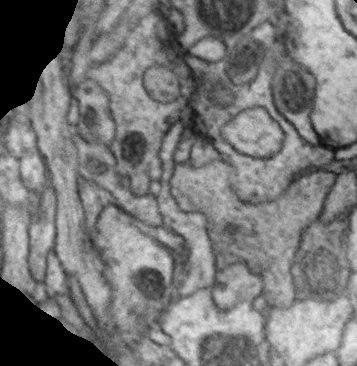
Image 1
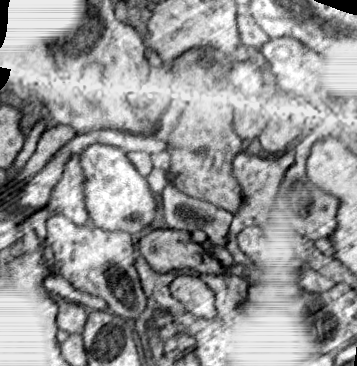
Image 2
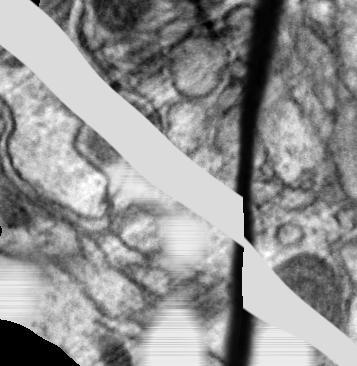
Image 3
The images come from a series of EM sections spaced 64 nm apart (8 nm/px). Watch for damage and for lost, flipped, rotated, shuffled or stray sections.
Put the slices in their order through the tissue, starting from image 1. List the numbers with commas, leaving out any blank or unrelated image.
1, 3, 2

